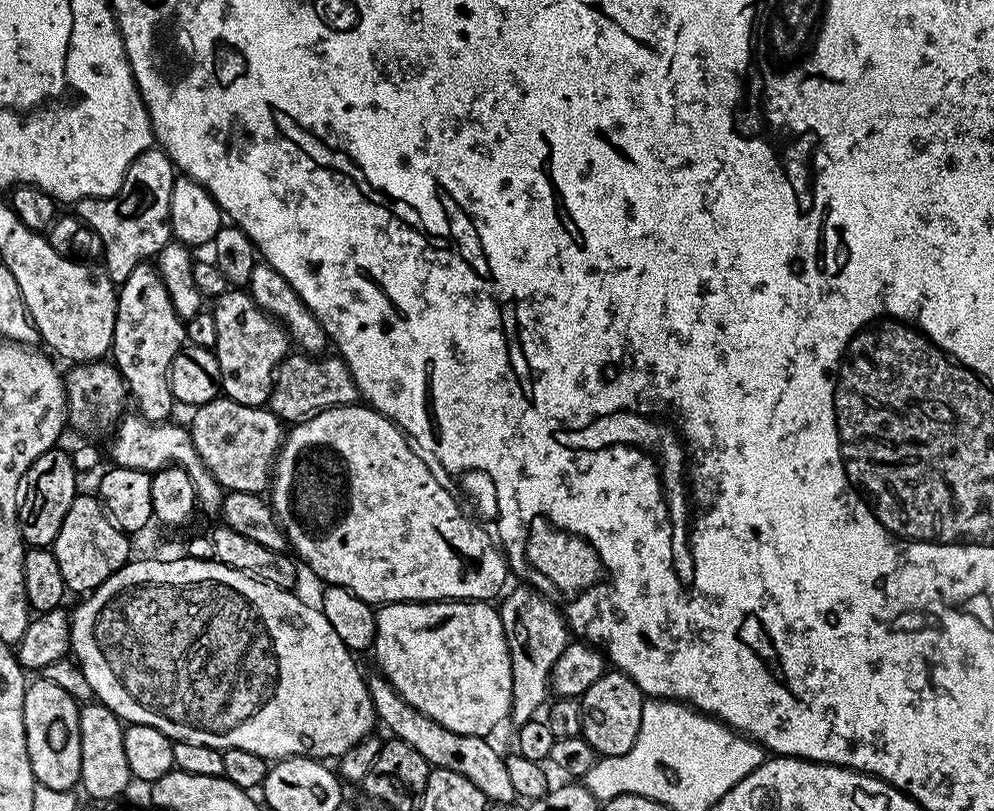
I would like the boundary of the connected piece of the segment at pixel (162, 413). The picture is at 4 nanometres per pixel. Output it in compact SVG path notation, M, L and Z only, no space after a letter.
M151 263L139 264L134 270L134 274L130 274L130 278L126 278L126 282L119 285L118 288L116 321L114 322L110 356L116 365L116 369L122 374L131 399L132 396L136 399L135 411L139 415L145 416L147 420L164 422L171 417L168 415L171 414L172 408L174 409L174 401L168 375L174 358L179 354L181 348L185 347L185 344L184 321L174 310L174 306L170 302L170 294L166 294L166 286L162 282L160 273Z

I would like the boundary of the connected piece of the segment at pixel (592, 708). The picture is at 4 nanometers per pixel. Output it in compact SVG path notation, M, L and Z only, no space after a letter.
M619 670L605 671L604 676L598 678L598 682L594 682L594 686L590 686L590 690L586 690L586 694L582 697L580 706L582 710L582 730L580 735L586 742L590 742L590 746L596 751L597 757L626 754L626 750L630 750L634 746L634 738L638 738L645 703L644 691L627 674Z

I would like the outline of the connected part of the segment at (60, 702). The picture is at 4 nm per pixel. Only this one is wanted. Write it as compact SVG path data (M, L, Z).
M43 678L27 685L24 690L24 725L26 726L26 750L30 754L30 766L37 784L50 786L50 790L72 790L80 783L82 770L82 742L80 741L81 705L62 686Z

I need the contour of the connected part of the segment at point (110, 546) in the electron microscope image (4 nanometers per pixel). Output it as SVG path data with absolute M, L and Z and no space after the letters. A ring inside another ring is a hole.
M76 495L70 510L66 510L66 518L62 518L58 538L50 545L53 554L58 558L58 567L62 570L62 578L69 593L87 594L102 582L106 582L110 574L129 563L128 540L129 533L112 521L112 517L105 512L103 504L95 495Z

